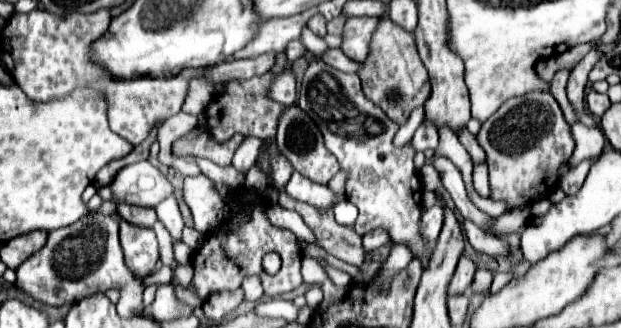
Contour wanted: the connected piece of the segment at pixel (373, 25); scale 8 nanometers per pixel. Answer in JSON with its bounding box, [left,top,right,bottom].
[342,18,378,62]

